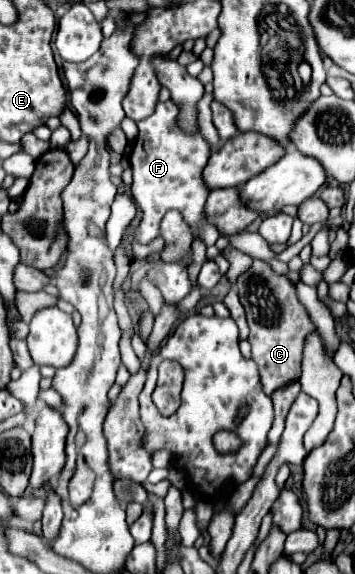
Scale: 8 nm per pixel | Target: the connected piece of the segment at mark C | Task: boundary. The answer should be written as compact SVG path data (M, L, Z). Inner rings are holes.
M254 260L252 268L238 278L236 288L250 326L248 342L252 344L252 360L260 368L264 392L270 396L274 390L300 378L304 338L316 326L308 318L304 306L298 302L294 284L288 278L274 274L264 260Z

